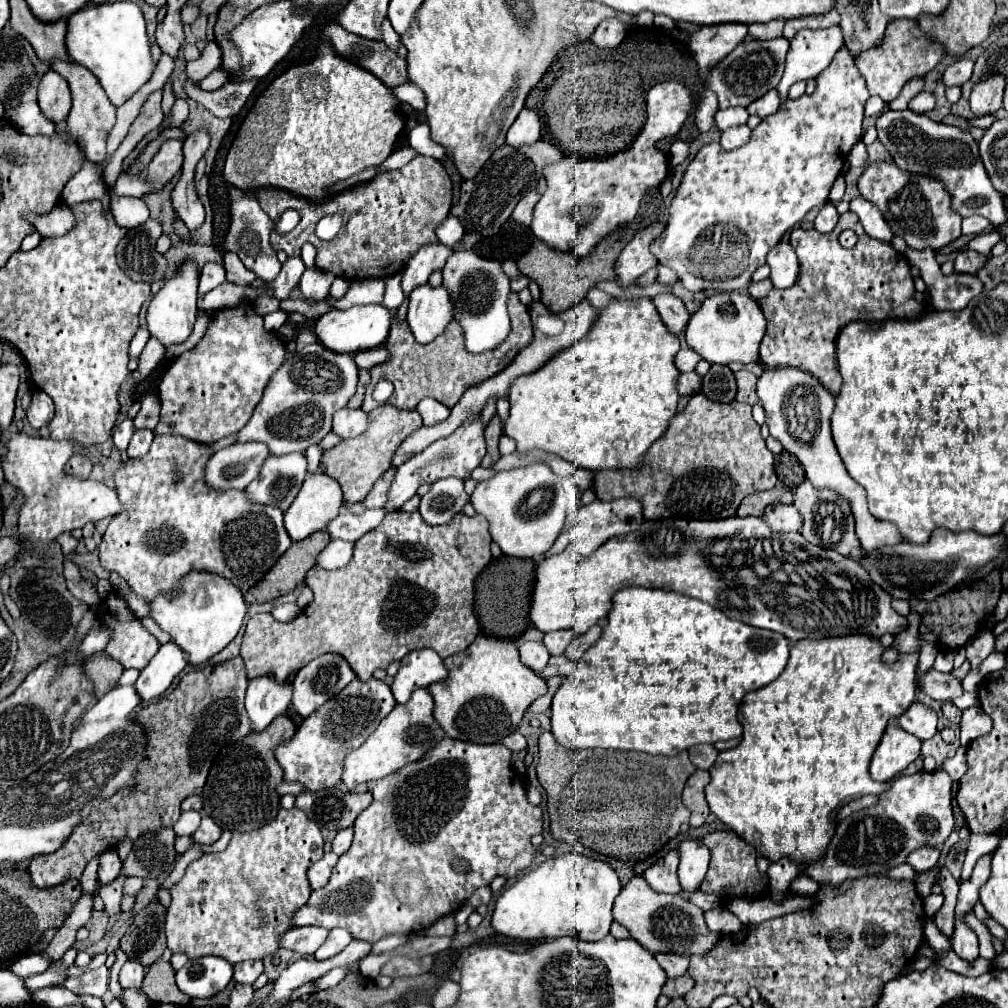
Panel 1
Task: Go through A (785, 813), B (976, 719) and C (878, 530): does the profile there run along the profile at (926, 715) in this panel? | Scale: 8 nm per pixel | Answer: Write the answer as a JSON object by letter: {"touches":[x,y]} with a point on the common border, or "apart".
{"A":{"touches":[905,710]},"B":"apart","C":"apart"}

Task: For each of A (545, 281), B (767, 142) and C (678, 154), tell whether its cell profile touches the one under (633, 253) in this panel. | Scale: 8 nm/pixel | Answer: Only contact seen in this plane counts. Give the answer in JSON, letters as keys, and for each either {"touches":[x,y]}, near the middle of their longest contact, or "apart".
{"A":{"touches":[616,261]},"B":{"touches":[650,245]},"C":"apart"}

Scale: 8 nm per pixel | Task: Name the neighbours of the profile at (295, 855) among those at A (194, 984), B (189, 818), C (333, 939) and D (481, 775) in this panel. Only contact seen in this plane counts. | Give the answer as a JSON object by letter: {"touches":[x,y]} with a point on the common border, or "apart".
{"A":{"touches":[213,955]},"B":"apart","C":"apart","D":{"touches":[299,908]}}

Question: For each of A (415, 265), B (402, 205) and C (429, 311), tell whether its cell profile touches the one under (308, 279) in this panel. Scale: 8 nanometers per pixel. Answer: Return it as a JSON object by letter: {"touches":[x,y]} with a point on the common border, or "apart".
{"A":"apart","B":{"touches":[325,270]},"C":"apart"}

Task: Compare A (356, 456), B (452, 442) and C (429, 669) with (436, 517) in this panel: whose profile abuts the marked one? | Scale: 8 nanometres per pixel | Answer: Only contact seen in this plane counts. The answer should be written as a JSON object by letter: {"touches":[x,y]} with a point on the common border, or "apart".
{"A":"apart","B":{"touches":[448,477]},"C":"apart"}

